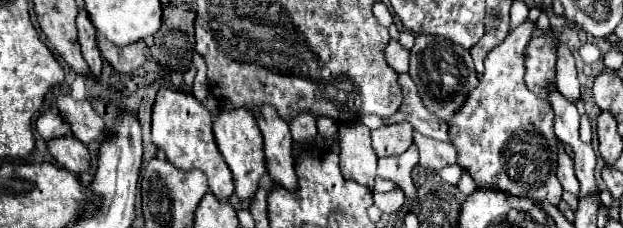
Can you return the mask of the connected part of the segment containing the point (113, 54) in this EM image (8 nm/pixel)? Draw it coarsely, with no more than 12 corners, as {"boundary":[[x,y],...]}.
{"boundary":[[96,35],[102,57],[118,73],[144,65],[144,41],[126,47]]}

